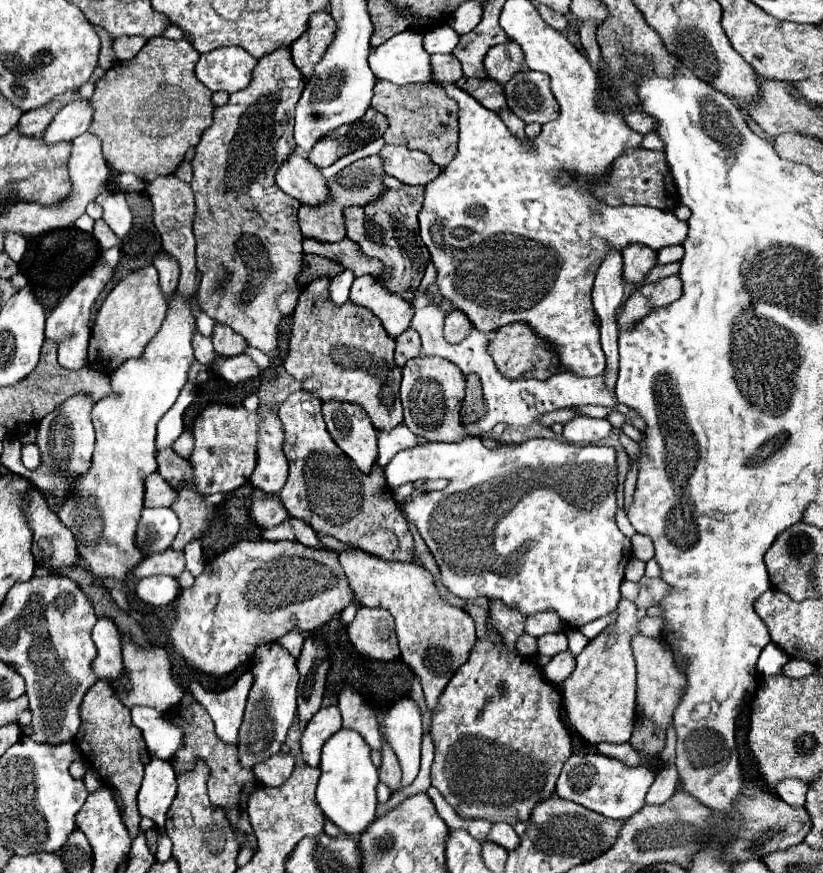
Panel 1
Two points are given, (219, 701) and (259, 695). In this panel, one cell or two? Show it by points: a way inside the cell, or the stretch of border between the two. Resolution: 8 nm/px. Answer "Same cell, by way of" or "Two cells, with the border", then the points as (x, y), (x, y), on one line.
Two cells, with the border (237, 744), (239, 729), (242, 725), (247, 699), (251, 690), (251, 685), (253, 685), (254, 683), (254, 675), (253, 672), (250, 670)

